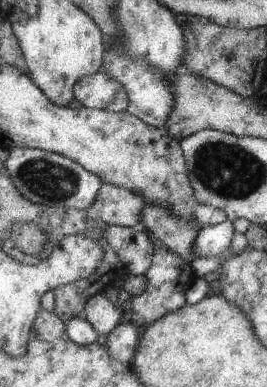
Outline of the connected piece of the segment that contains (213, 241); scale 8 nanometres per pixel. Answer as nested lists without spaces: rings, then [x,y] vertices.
[[[225,219],[218,224],[201,227],[192,242],[192,251],[197,258],[214,257],[227,250],[236,241],[236,237],[232,222]]]

